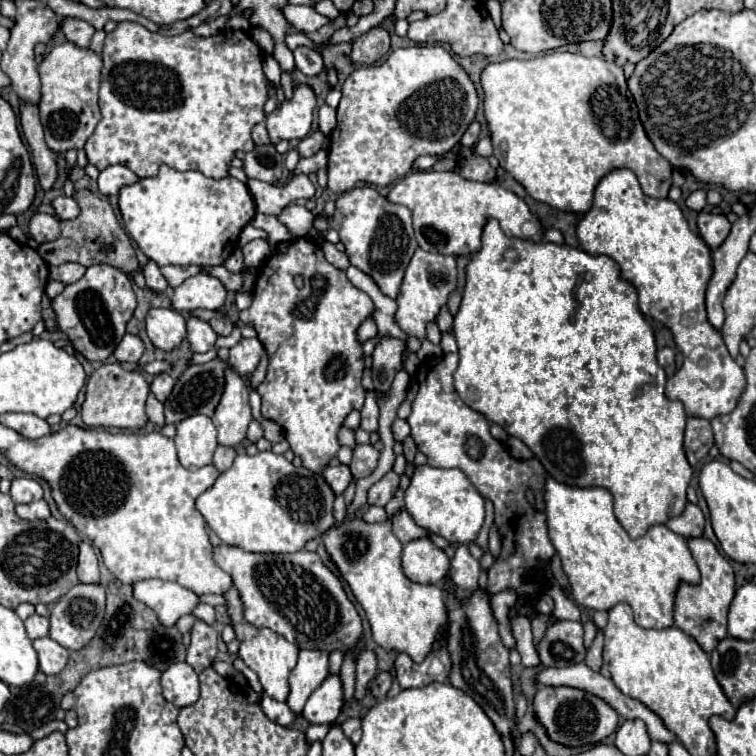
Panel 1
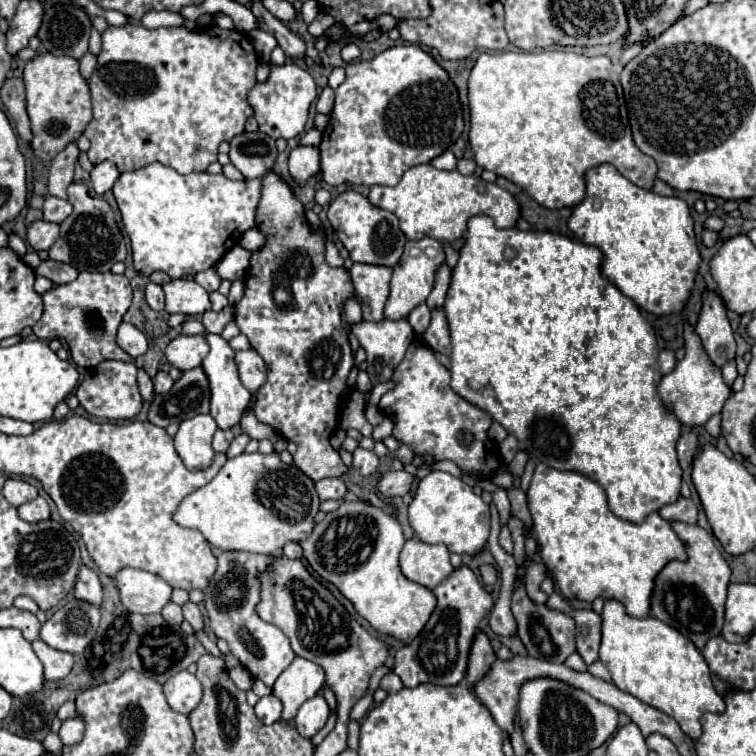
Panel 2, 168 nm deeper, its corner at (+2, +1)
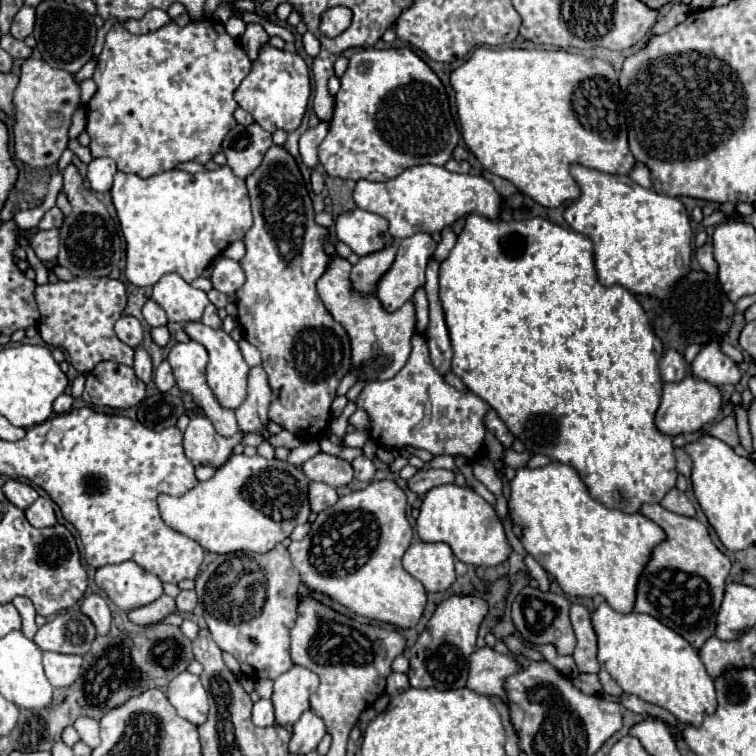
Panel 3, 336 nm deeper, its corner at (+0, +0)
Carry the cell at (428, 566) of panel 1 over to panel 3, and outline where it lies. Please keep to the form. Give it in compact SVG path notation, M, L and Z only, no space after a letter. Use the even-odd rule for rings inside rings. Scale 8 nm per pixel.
M412 543L402 559L404 569L418 579L426 591L446 591L454 579L454 553L446 543Z

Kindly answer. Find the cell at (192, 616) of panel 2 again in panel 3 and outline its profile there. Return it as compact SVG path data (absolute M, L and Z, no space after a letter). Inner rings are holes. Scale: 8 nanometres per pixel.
M180 591L176 597L176 607L180 613L192 613L196 607L196 593L194 591Z

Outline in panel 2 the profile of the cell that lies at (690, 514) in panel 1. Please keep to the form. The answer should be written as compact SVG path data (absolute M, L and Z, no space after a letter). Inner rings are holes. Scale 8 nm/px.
M680 496L676 502L672 504L666 504L658 510L658 514L672 522L672 520L680 520L680 522L686 522L686 524L696 524L696 516L698 516L698 510L696 510L696 504L690 500L690 498L684 498Z

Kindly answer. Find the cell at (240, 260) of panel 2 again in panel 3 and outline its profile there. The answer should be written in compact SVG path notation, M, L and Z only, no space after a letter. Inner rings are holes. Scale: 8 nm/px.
M222 255L214 261L214 269L212 269L210 279L212 279L212 285L216 291L232 295L236 289L240 289L244 285L244 271L238 261Z

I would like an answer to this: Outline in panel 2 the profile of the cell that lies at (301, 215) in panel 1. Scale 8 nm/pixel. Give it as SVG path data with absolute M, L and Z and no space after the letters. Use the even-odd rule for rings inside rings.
M252 228L252 230L248 230L244 236L242 236L242 240L240 240L240 246L242 248L246 248L246 250L258 250L260 246L264 244L264 236L256 230L256 228Z

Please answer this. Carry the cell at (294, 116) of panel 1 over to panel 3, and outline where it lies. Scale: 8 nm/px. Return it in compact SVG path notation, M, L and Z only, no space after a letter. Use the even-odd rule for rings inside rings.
M264 45L258 59L252 65L252 71L236 89L234 99L242 109L246 109L254 117L254 121L262 129L266 129L270 133L282 129L282 131L290 133L290 131L298 129L304 119L310 91L312 91L310 71L308 71L304 59L298 53L288 53L288 51L274 49L272 45Z

